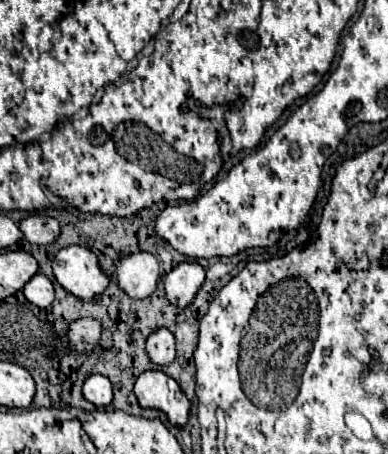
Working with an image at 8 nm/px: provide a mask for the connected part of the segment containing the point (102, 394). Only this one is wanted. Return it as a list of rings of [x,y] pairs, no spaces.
[[[90,376],[84,382],[84,398],[92,402],[96,408],[106,408],[112,402],[112,382],[106,376]]]

